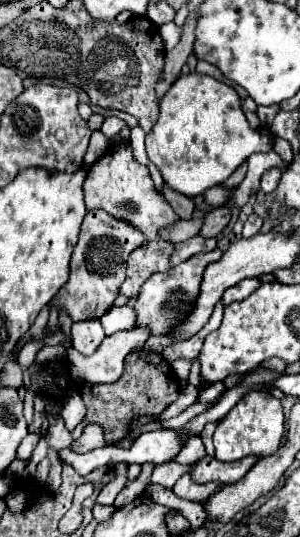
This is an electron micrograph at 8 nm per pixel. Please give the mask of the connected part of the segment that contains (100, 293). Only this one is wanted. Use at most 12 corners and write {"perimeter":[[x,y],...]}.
{"perimeter":[[89,210],[71,278],[53,296],[73,322],[101,318],[129,254],[144,242],[127,222]]}

